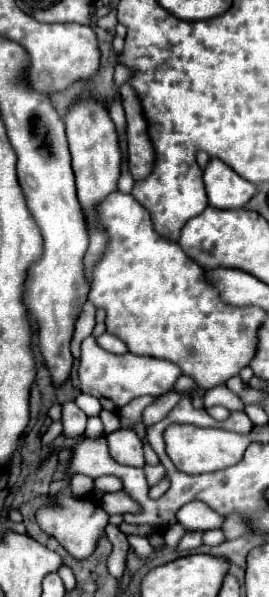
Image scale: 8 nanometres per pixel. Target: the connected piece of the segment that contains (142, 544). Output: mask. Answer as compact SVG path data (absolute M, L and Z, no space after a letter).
M127 536L127 540L129 540L131 548L137 552L137 556L141 556L141 558L151 554L151 550L153 550L153 546L149 544L149 538L145 538L145 536Z

